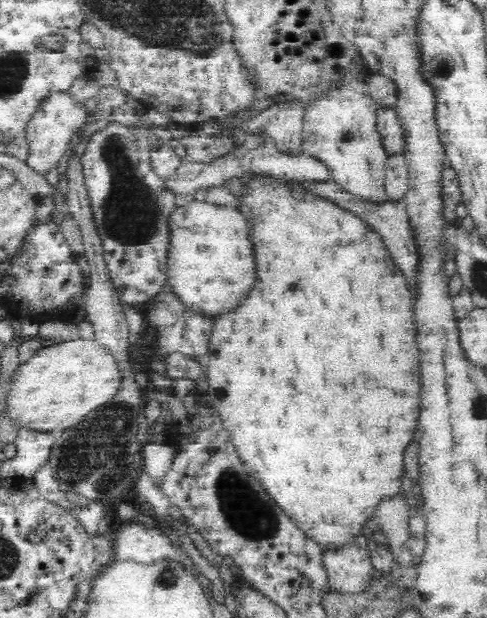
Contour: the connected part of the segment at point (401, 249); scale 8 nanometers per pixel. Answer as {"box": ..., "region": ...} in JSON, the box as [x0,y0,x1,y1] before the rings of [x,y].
{"box":[303,181,422,302],"region":[[[335,181],[326,183],[303,183],[305,183],[306,186],[313,188],[313,192],[317,192],[317,195],[324,195],[327,198],[331,198],[333,202],[344,207],[345,210],[349,210],[353,214],[356,214],[359,218],[366,221],[371,229],[376,231],[377,234],[380,234],[386,249],[392,256],[393,262],[405,277],[407,289],[409,289],[409,293],[411,293],[411,299],[415,302],[418,299],[419,294],[418,280],[420,279],[420,262],[422,260],[416,239],[413,236],[413,232],[410,232],[411,226],[407,212],[408,200],[406,195],[397,198],[397,200],[387,200],[384,203],[377,203],[345,191],[345,189]]]}

